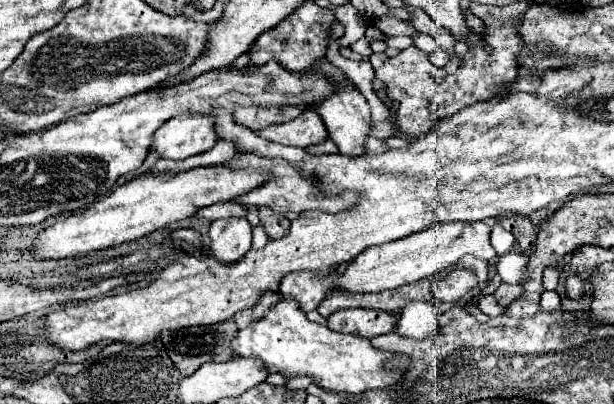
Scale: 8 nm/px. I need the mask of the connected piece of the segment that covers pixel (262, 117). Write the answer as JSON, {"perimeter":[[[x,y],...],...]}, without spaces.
{"perimeter":[[[249,106],[249,108],[235,108],[233,120],[237,120],[237,124],[247,126],[251,130],[261,130],[271,124],[289,122],[289,120],[297,118],[301,112],[303,112],[303,108],[295,108],[295,106],[285,106],[281,110],[265,110],[259,106]]]}

